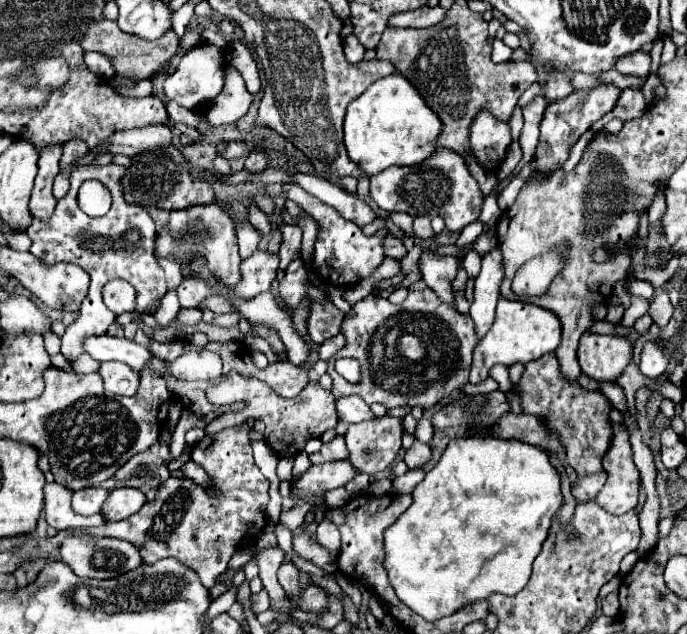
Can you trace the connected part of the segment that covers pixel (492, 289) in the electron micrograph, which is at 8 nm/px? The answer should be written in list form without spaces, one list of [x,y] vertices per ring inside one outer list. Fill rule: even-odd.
[[[499,247],[491,249],[481,261],[481,273],[475,279],[473,303],[471,303],[471,319],[475,321],[477,337],[489,331],[495,321],[495,307],[499,301],[499,287],[503,283],[503,265],[501,265],[501,251]]]

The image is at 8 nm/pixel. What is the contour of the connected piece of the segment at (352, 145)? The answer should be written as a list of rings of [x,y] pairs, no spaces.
[[[393,73],[375,81],[363,95],[349,103],[343,131],[349,159],[355,161],[367,175],[375,175],[391,165],[415,165],[431,157],[435,151],[435,137],[439,137],[439,117],[435,117],[435,113],[423,105],[423,97],[415,93],[415,87],[401,73]]]

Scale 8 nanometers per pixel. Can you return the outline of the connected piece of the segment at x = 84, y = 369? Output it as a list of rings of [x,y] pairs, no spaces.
[[[83,353],[83,357],[79,357],[79,361],[75,361],[73,371],[77,371],[77,373],[93,373],[93,371],[99,371],[99,361],[95,361],[91,355]]]

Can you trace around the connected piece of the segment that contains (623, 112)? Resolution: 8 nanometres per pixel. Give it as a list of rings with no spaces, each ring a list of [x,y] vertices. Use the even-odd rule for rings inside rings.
[[[625,89],[625,91],[619,95],[615,107],[613,107],[609,113],[605,114],[605,117],[601,117],[591,129],[593,129],[593,131],[601,131],[611,119],[633,121],[633,119],[641,117],[641,115],[645,113],[645,109],[647,109],[647,103],[645,103],[645,99],[643,99],[641,89]]]

